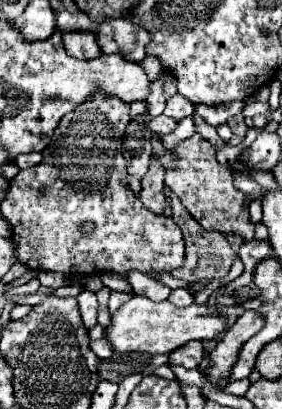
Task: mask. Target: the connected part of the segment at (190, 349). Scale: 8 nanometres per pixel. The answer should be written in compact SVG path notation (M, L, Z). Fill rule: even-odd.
M191 342L191 344L185 344L183 348L175 350L169 354L169 364L179 364L183 368L199 368L201 360L205 356L205 346L203 342Z

